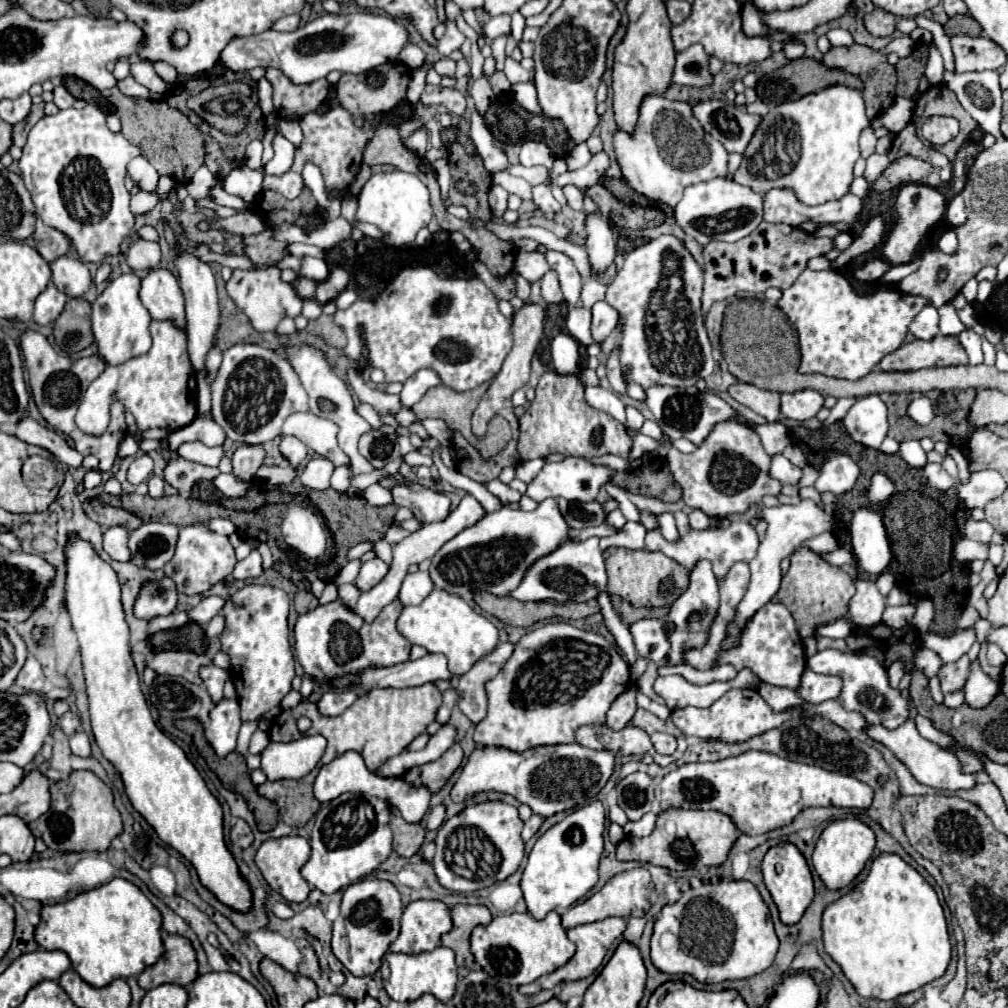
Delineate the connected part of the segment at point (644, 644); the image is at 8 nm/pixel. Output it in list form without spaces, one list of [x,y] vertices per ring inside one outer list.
[[[647,618],[631,624],[631,634],[639,656],[659,662],[671,650],[667,636],[671,634],[671,624],[665,618]]]

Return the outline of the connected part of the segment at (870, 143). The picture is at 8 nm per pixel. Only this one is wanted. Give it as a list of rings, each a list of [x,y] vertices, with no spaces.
[[[865,130],[861,134],[861,158],[869,158],[873,152],[875,152],[875,144],[877,144],[877,138],[873,136],[873,130]]]

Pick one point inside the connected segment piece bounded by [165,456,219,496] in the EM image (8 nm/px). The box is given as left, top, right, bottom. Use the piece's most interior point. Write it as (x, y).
(181, 474)

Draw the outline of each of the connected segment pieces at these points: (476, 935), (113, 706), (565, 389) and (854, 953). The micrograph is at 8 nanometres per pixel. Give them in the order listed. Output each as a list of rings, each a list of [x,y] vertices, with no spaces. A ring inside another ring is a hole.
[[[549,912],[543,920],[535,920],[531,914],[505,914],[493,918],[487,926],[477,926],[471,934],[471,950],[475,962],[493,978],[505,984],[531,984],[537,978],[555,972],[571,960],[575,954],[575,944],[567,938],[561,926],[561,916]]]
[[[73,538],[67,544],[67,612],[71,616],[73,630],[79,638],[81,658],[83,658],[83,674],[87,682],[89,694],[89,710],[91,710],[91,728],[101,748],[103,756],[117,768],[123,778],[125,792],[133,804],[133,808],[147,820],[147,824],[157,832],[157,836],[183,854],[199,874],[201,884],[215,894],[219,902],[229,906],[235,912],[247,914],[253,908],[253,892],[249,882],[241,876],[239,866],[233,854],[227,850],[225,832],[223,832],[223,810],[219,800],[209,792],[205,780],[191,764],[183,748],[179,748],[167,734],[163,734],[151,718],[145,696],[139,688],[139,676],[129,650],[129,628],[121,608],[121,592],[115,572],[107,562],[95,556],[95,550],[89,542]]]
[[[549,370],[541,376],[535,400],[519,418],[519,432],[521,434],[517,440],[517,452],[523,462],[539,456],[549,456],[555,452],[563,456],[617,454],[621,458],[629,458],[633,446],[625,428],[611,414],[595,410],[585,402],[583,382],[579,380],[577,374],[563,376],[557,374],[555,370]]]
[[[897,854],[875,858],[867,880],[825,908],[823,944],[857,994],[877,1000],[895,1000],[941,978],[951,960],[947,922],[935,890]]]

